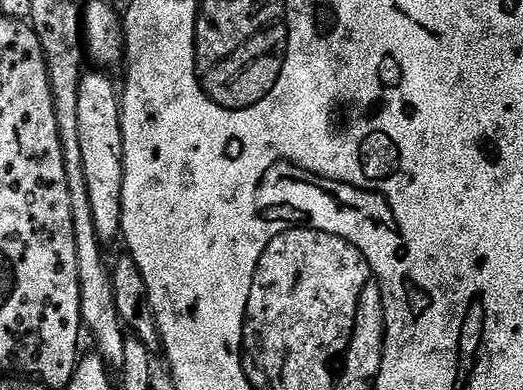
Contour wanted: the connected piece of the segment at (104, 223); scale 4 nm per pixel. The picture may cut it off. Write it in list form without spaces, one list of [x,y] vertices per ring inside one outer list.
[[[93,68],[88,72],[82,73],[81,83],[79,84],[79,149],[83,155],[83,177],[87,179],[87,196],[91,200],[91,216],[95,219],[95,232],[103,244],[118,241],[121,238],[121,217],[123,216],[123,128],[121,127],[121,99],[118,87],[113,87],[113,82],[108,78],[108,73],[100,69]]]

